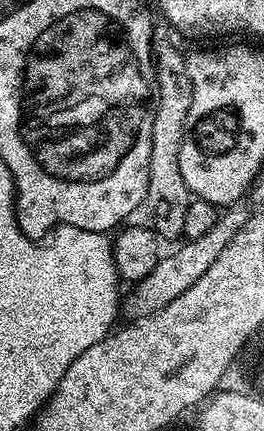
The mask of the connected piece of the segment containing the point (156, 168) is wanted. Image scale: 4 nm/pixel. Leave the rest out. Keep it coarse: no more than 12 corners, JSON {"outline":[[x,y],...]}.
{"outline":[[184,51],[154,55],[145,211],[160,239],[184,237],[181,176],[191,81]]}

